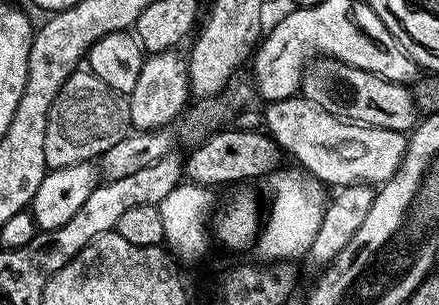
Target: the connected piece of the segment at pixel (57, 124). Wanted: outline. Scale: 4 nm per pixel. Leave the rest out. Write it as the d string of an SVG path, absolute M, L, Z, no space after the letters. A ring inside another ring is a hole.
M78 70L59 90L47 118L47 138L43 142L46 169L88 164L96 161L115 142L131 131L131 114L122 93L111 90L107 82L99 82L88 70Z

